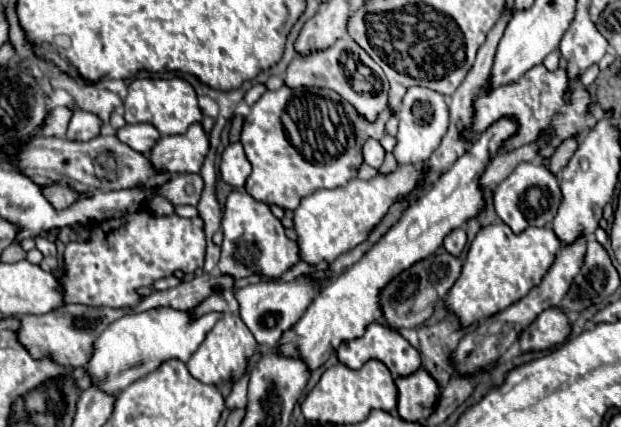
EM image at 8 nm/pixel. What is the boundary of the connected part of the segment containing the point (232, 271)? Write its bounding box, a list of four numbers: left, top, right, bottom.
[218,190,300,278]

